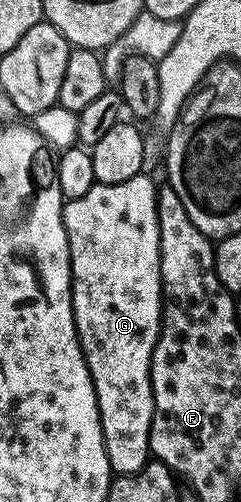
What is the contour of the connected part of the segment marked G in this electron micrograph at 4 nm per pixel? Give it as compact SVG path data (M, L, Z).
M146 172L125 179L125 183L95 184L85 195L67 201L63 207L63 226L67 232L67 246L71 256L71 306L75 312L75 332L79 335L79 346L83 348L83 358L89 367L91 382L95 388L95 398L99 404L99 418L103 428L103 442L112 474L136 473L147 464L151 448L151 420L155 414L155 396L151 390L151 356L159 338L161 310L163 308L163 280L159 278L159 224L157 223L157 185L147 178Z

